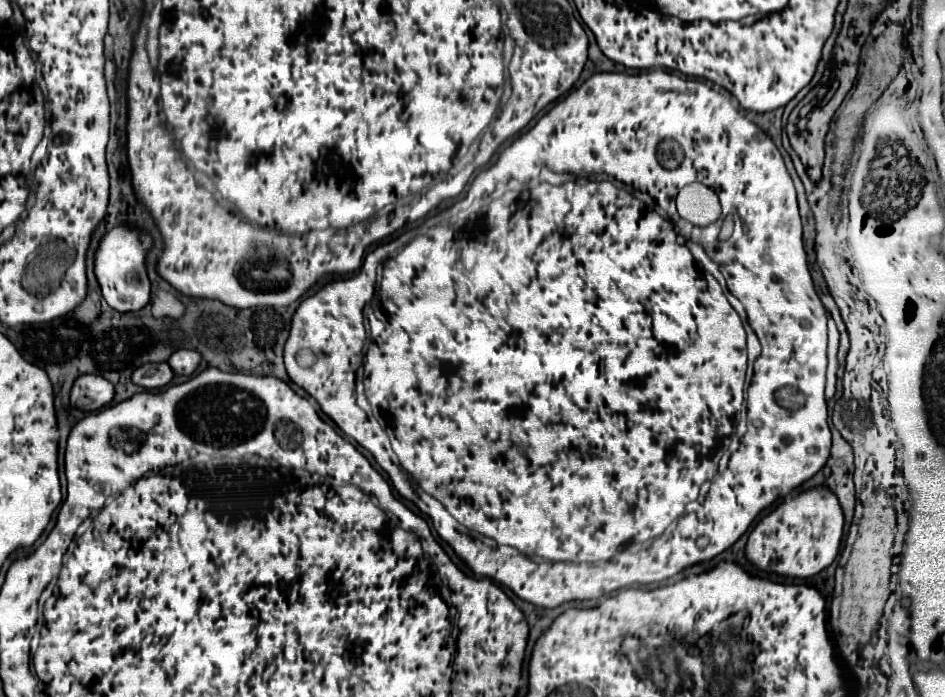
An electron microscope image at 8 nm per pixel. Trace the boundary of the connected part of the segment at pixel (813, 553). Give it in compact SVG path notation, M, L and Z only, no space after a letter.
M828 488L790 494L754 526L746 542L746 558L762 572L772 572L782 578L810 578L828 568L838 556L842 528L842 508Z

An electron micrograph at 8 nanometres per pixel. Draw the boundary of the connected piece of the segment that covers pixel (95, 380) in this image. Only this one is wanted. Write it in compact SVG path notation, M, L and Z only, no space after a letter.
M94 374L80 376L74 382L72 394L70 394L72 406L86 412L96 412L106 404L110 404L112 400L114 400L114 386L106 378L100 378Z

